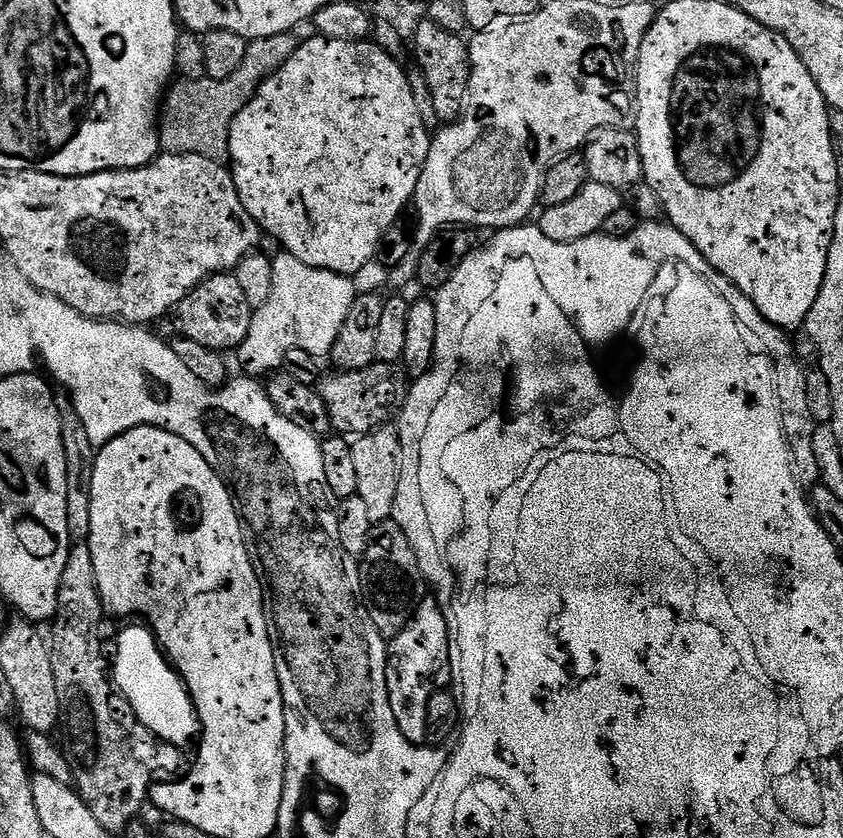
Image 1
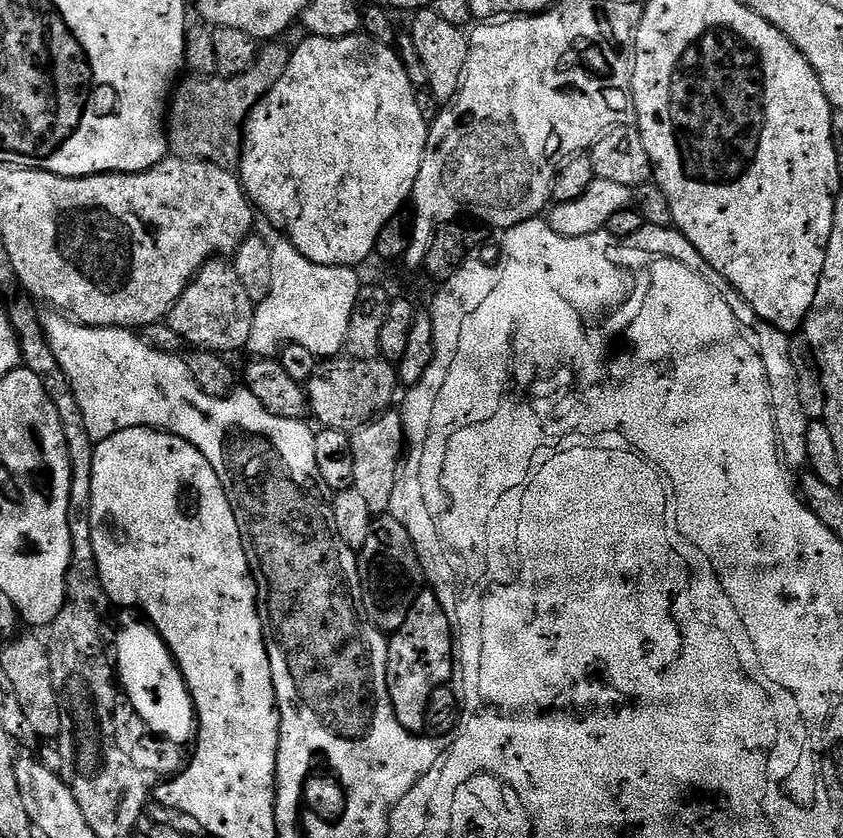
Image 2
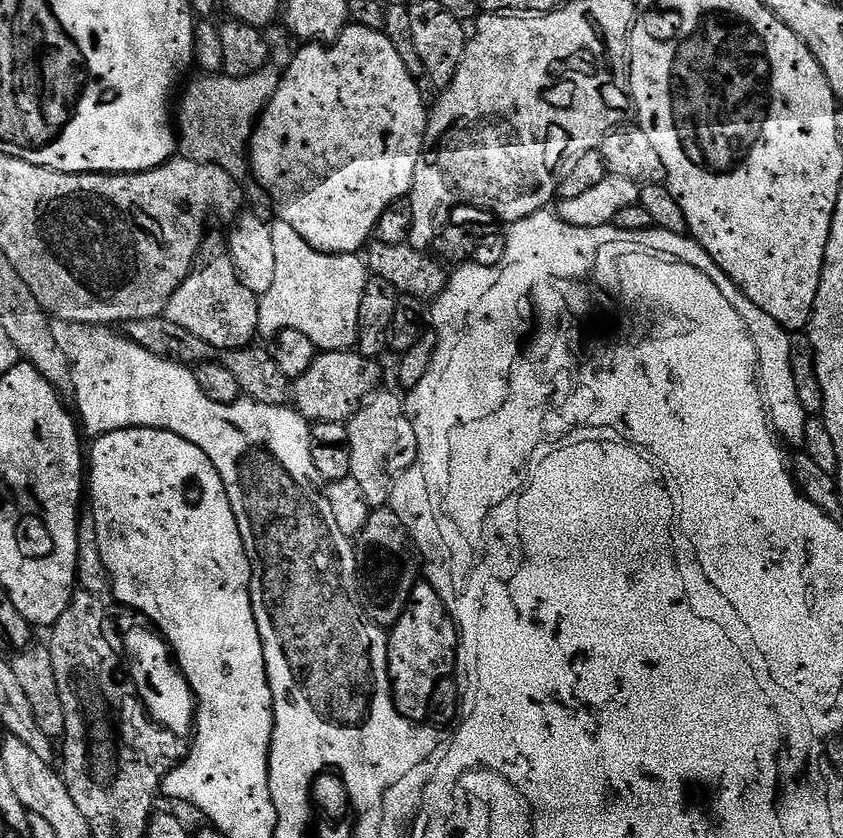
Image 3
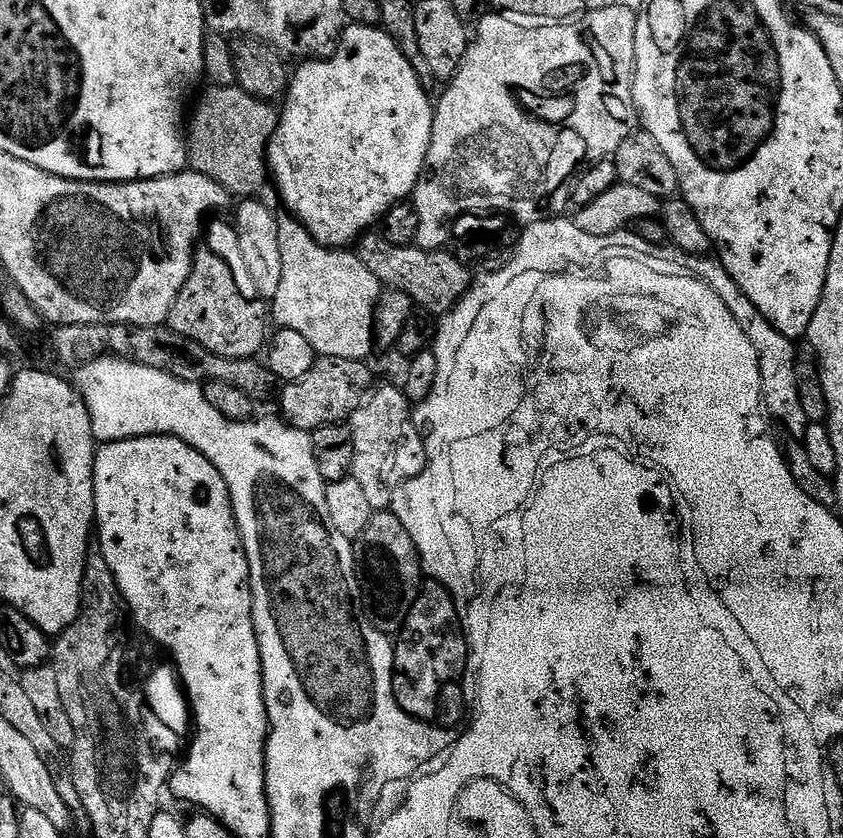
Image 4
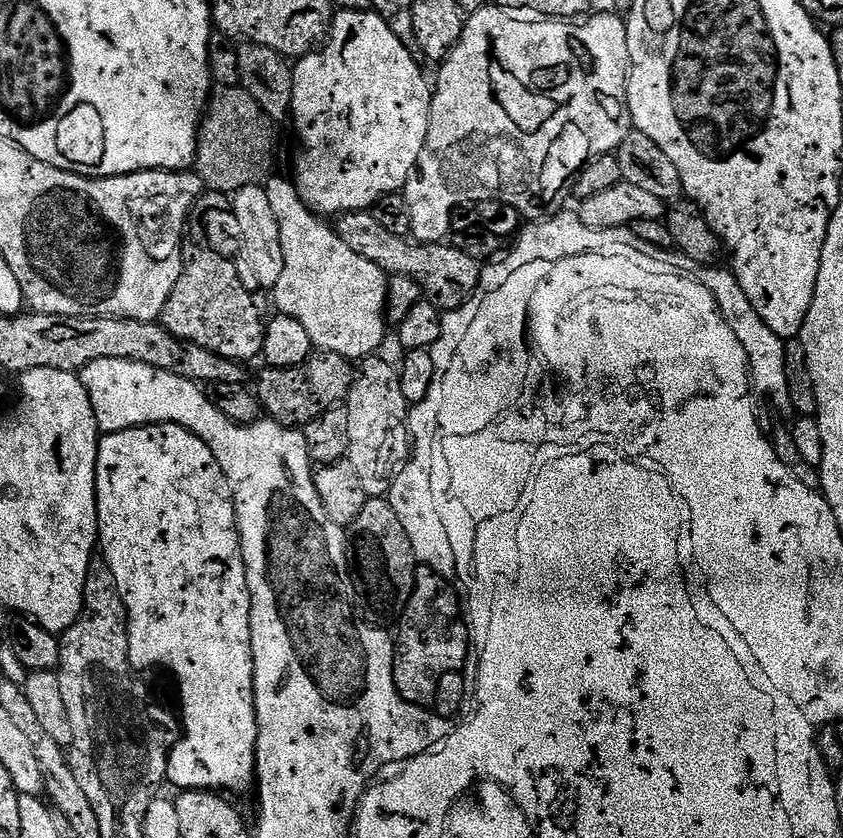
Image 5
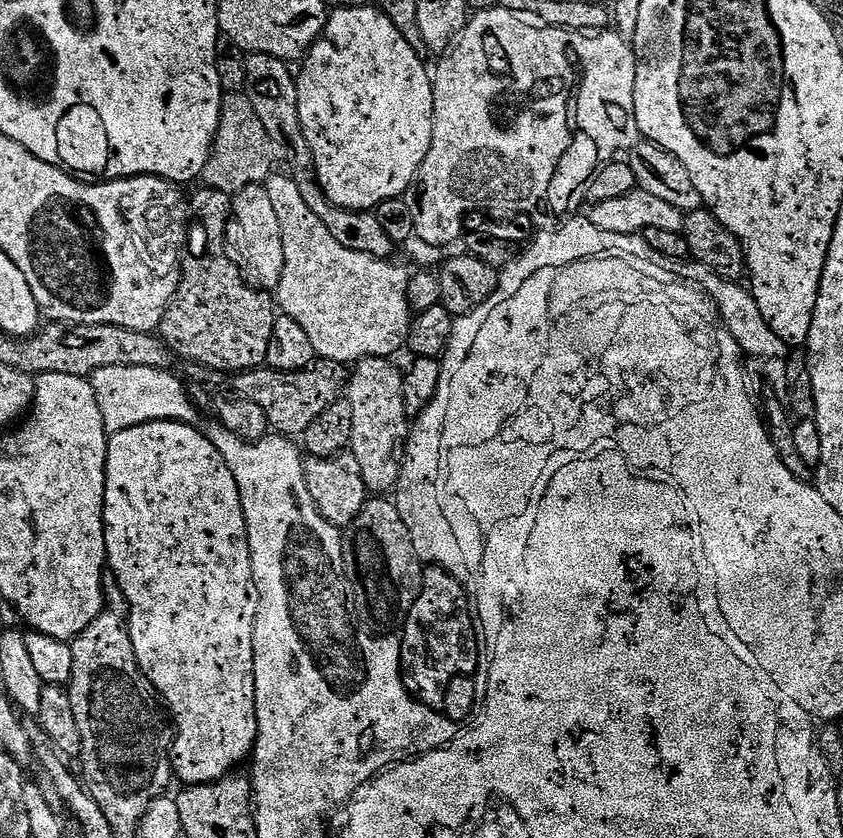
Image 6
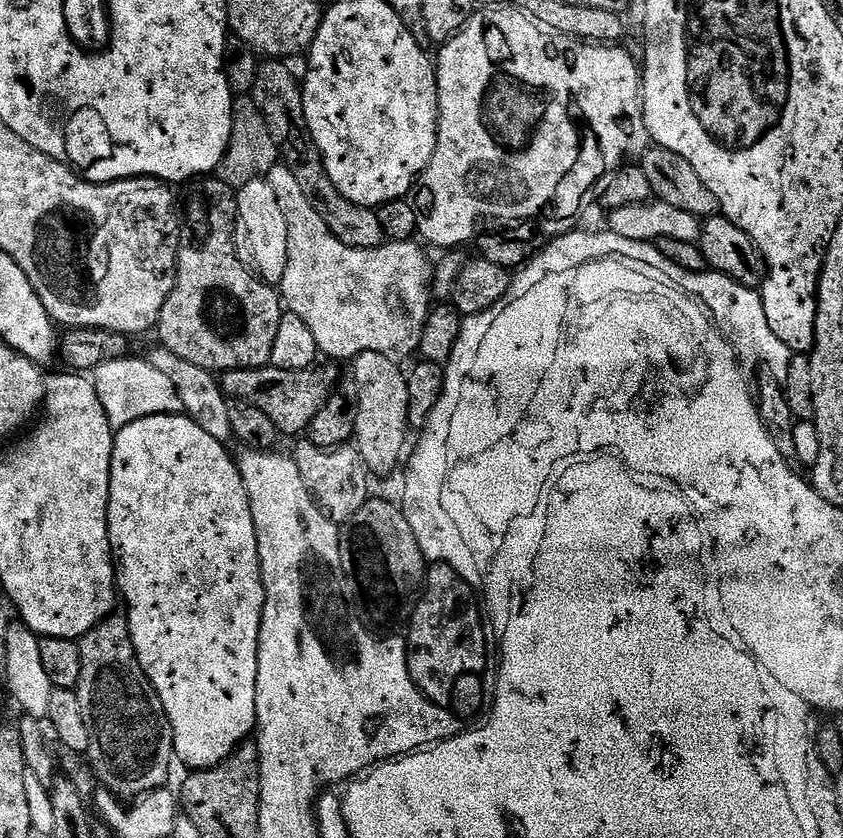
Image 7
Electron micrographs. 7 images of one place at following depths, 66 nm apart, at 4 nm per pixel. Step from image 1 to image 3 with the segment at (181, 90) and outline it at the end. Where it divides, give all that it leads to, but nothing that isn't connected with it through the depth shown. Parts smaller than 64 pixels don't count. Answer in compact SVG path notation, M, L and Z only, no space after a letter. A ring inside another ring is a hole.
M266 66L263 71L254 73L246 80L237 80L235 76L219 74L208 76L205 80L196 80L184 92L180 100L180 120L178 116L178 152L181 157L195 164L209 164L230 175L237 182L243 181L250 172L250 145L252 134L260 122L264 109L271 102L282 79L281 69Z

